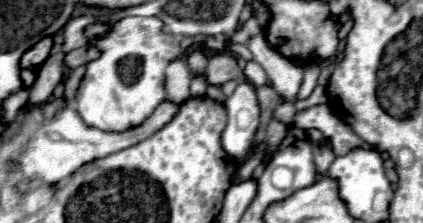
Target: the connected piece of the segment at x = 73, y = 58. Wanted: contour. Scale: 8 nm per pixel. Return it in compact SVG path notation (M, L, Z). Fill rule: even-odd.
M86 46L86 48L78 48L66 54L66 68L78 68L82 64L88 64L92 60L100 58L100 50L96 46Z

